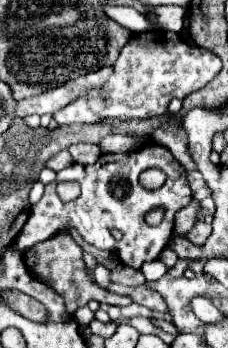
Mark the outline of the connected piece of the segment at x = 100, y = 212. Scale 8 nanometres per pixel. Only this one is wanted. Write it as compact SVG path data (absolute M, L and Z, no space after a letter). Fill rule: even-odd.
M150 143L150 145L142 147L140 151L132 151L132 153L100 155L94 165L72 163L64 171L56 173L56 179L50 185L46 185L44 197L36 205L32 205L30 219L24 225L20 239L16 239L16 247L28 249L44 239L50 239L52 235L56 235L56 231L66 231L66 227L74 227L86 243L90 243L98 249L118 253L118 259L124 265L128 265L132 269L140 269L142 263L158 259L158 255L162 253L162 249L168 245L168 241L172 237L176 211L186 207L190 201L192 201L192 193L188 187L186 171L182 169L182 165L172 157L172 153L166 147ZM150 167L158 167L158 169L166 171L166 175L168 175L166 185L162 185L162 189L158 189L158 191L148 191L138 181L138 173L142 173ZM58 181L80 183L82 195L70 203L60 201L60 197L56 193ZM156 207L164 209L164 219L160 225L152 227L146 223L144 217L146 217L146 213L150 213ZM112 229L118 229L122 233L120 241L116 241L112 237Z

